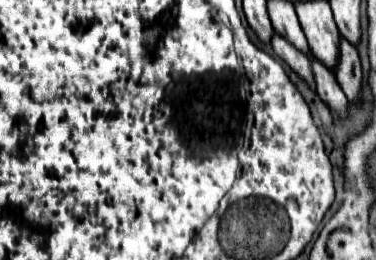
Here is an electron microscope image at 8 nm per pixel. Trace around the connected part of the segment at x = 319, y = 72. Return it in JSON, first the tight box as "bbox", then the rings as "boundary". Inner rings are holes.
{"bbox":[305,50,347,116],"boundary":[[[311,50],[305,52],[307,58],[311,60],[311,70],[313,70],[313,80],[315,80],[315,86],[317,86],[317,92],[319,96],[323,98],[323,102],[327,102],[331,106],[331,110],[337,114],[337,116],[343,116],[345,114],[345,106],[347,106],[347,96],[343,94],[343,90],[339,88],[337,80],[335,80],[335,74],[321,62],[317,60]]]}

